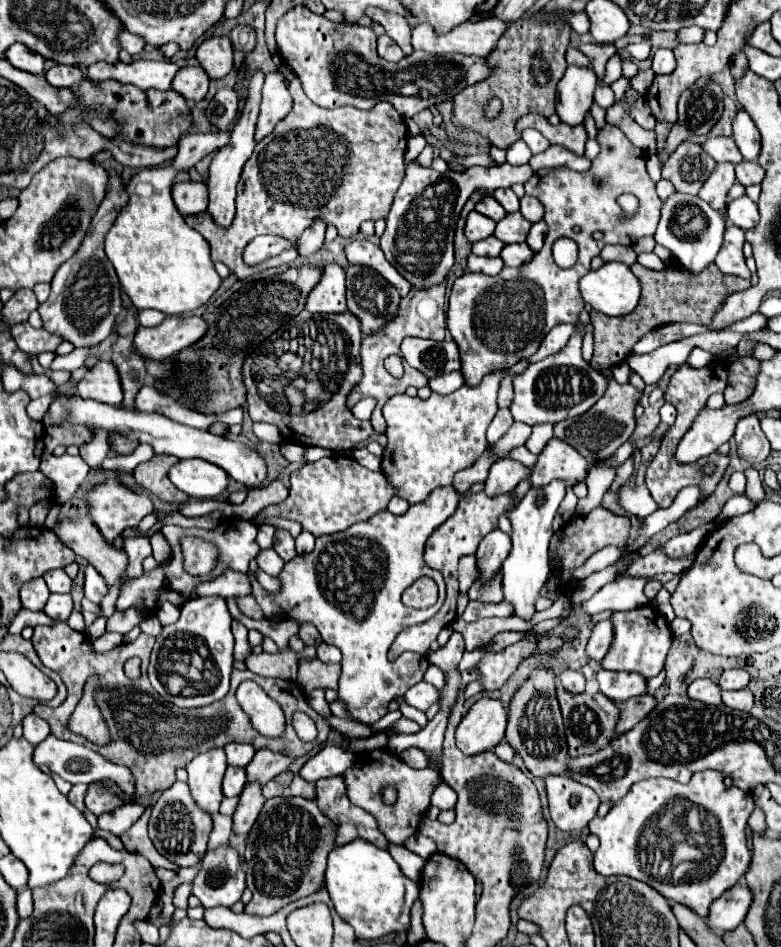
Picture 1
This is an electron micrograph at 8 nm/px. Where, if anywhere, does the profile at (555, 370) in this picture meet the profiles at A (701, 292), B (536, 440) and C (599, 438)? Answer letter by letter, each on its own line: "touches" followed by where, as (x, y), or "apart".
A: touches (593, 366)
B: touches (543, 422)
C: touches (589, 408)

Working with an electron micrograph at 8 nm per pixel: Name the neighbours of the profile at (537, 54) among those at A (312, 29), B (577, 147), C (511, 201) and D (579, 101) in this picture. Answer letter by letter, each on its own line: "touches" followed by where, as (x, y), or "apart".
A: touches (476, 81)
B: touches (524, 115)
C: apart
D: touches (556, 88)

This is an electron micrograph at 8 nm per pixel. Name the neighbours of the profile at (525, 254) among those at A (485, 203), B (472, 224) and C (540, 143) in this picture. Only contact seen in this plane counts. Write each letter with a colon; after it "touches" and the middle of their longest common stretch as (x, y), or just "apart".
A: apart
B: apart
C: apart

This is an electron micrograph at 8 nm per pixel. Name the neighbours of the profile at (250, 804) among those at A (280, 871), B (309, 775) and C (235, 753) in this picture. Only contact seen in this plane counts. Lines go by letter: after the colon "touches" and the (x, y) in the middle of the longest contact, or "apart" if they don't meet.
A: touches (257, 817)
B: apart
C: apart

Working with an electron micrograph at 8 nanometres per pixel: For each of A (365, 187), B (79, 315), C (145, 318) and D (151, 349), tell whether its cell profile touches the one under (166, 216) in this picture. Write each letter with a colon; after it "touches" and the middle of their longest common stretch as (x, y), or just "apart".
A: touches (203, 237)
B: touches (107, 232)
C: touches (155, 309)
D: touches (179, 314)

